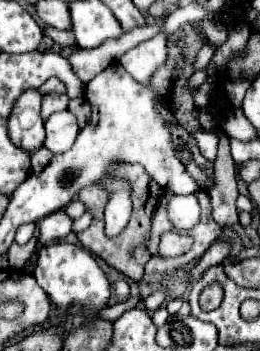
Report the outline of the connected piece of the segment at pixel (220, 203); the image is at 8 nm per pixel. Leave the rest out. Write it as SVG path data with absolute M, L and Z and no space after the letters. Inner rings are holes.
M224 138L218 144L218 158L214 160L214 186L208 190L214 208L214 220L224 228L238 222L236 210L236 174L234 174L234 160L230 156L230 140Z

